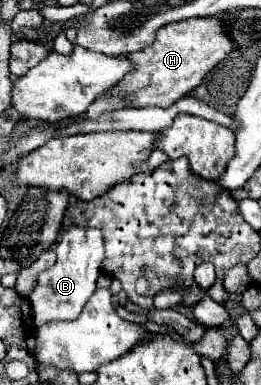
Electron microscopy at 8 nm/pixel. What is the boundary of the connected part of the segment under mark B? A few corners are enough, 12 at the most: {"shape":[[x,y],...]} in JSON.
{"shape":[[70,225],[28,298],[36,325],[76,319],[96,289],[104,237]]}

